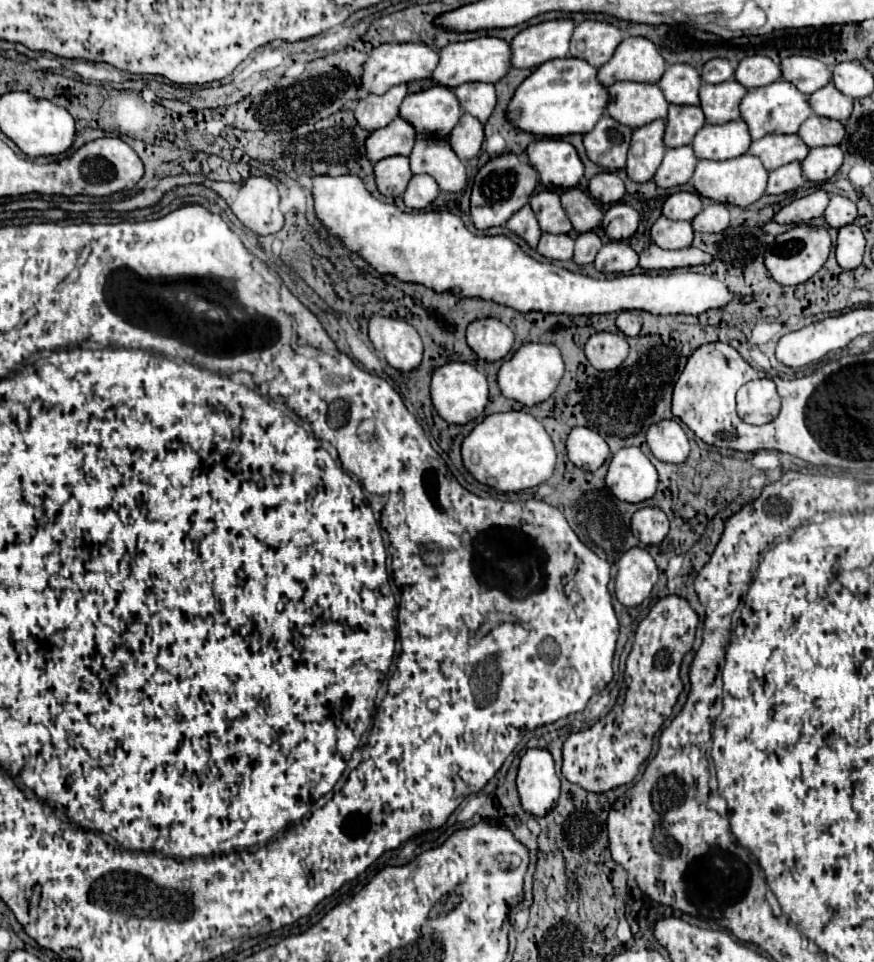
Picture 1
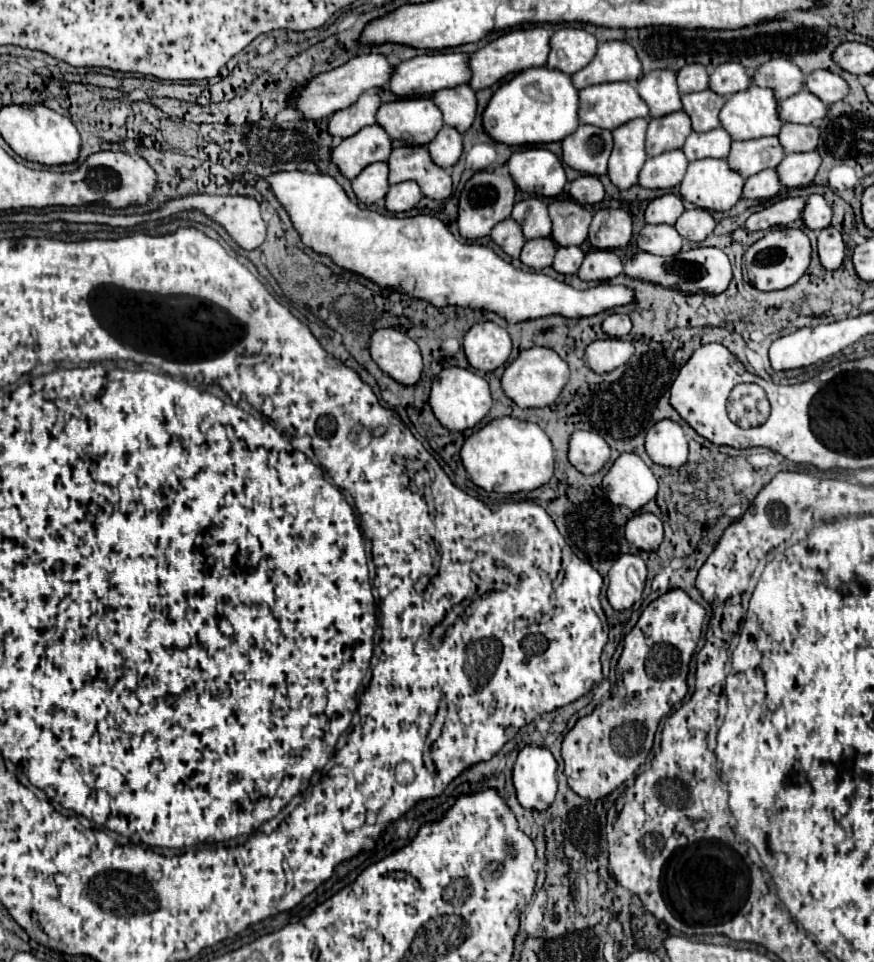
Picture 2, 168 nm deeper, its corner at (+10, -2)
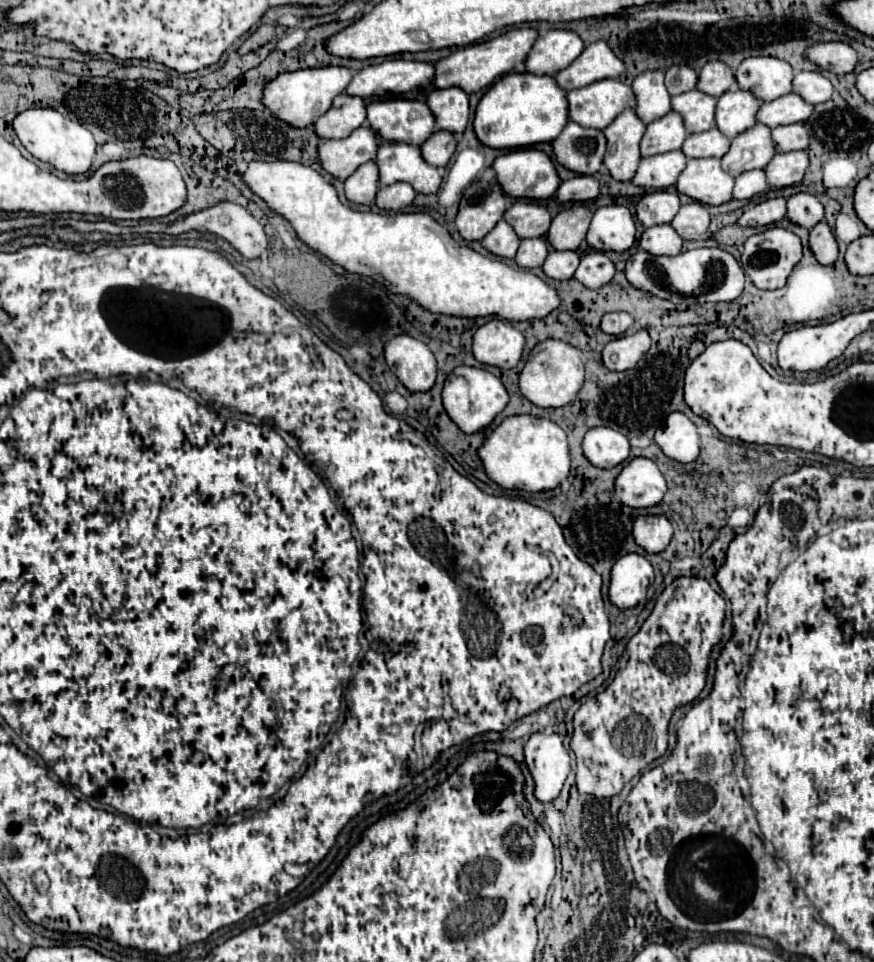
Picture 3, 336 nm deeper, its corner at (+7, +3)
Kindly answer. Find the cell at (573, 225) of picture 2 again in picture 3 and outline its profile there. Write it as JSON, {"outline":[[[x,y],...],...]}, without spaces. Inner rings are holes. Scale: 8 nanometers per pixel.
{"outline":[[[573,204],[563,208],[551,222],[547,232],[549,244],[555,250],[577,250],[579,244],[585,240],[593,212],[583,204]]]}

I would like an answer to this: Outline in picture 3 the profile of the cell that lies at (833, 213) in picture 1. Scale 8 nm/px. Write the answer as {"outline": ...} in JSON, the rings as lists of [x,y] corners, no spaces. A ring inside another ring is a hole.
{"outline":[[[793,194],[787,198],[787,218],[799,226],[813,228],[825,218],[825,208],[815,194]]]}

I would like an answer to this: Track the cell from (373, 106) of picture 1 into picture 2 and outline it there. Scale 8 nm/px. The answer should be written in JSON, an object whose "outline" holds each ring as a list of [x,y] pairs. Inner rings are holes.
{"outline":[[[366,91],[366,95],[360,95],[358,101],[346,109],[336,111],[328,119],[328,131],[336,139],[346,139],[354,133],[358,133],[362,127],[374,125],[376,111],[380,107],[378,91]]]}

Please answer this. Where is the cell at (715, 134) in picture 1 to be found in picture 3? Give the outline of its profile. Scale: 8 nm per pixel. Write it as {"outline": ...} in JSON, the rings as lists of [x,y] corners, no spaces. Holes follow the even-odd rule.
{"outline":[[[711,128],[707,132],[689,134],[689,138],[683,142],[683,154],[687,158],[723,158],[731,146],[731,140],[719,132],[717,128]]]}

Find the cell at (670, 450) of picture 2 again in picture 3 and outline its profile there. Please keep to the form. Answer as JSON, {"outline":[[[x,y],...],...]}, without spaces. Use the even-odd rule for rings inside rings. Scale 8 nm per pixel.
{"outline":[[[671,412],[661,428],[655,432],[655,444],[665,456],[681,464],[693,462],[699,456],[697,426],[681,412]]]}

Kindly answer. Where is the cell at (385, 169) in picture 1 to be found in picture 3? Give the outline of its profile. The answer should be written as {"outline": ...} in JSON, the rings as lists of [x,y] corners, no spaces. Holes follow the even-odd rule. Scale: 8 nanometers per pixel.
{"outline":[[[371,160],[359,166],[347,180],[345,180],[345,194],[355,204],[373,204],[379,192],[379,168]]]}

